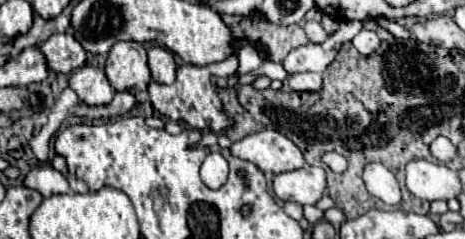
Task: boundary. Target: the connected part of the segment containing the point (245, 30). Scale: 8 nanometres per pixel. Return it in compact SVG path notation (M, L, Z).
M223 16L223 20L233 30L233 38L237 44L267 48L273 62L283 62L283 58L293 48L299 48L309 42L299 24L277 26L261 16Z

